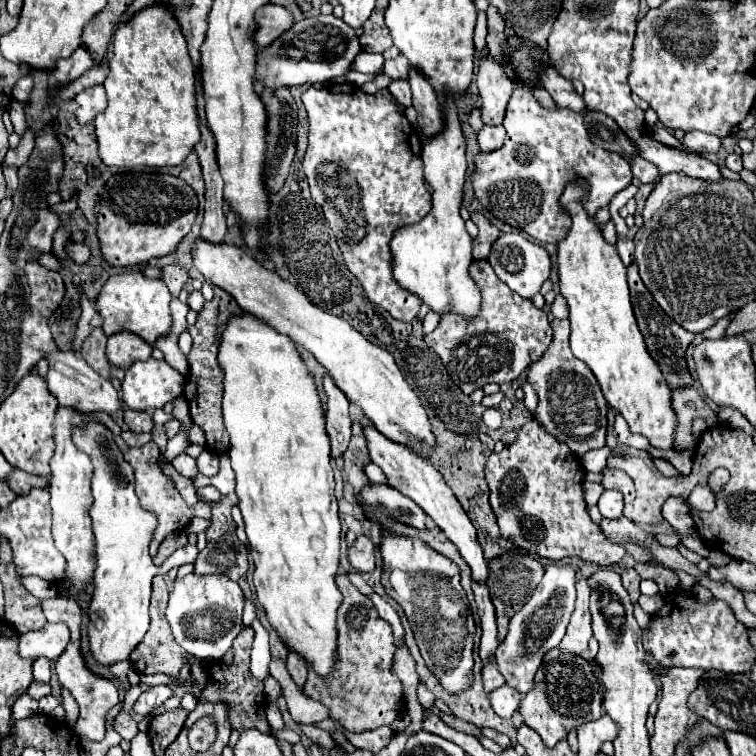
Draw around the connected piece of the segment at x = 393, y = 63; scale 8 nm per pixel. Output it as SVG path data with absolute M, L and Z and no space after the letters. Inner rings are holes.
M400 54L400 56L394 58L394 60L386 60L382 70L384 70L390 78L408 78L408 66L410 66L408 58L404 58L404 56Z

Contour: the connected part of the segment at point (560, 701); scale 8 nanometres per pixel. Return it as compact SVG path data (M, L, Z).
M560 648L550 650L536 672L536 686L522 698L518 710L524 716L524 724L536 730L546 746L556 746L570 728L578 728L602 716L602 692L594 664L586 658L564 654Z

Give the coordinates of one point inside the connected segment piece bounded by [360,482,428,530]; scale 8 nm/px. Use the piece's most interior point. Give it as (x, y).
(395, 505)

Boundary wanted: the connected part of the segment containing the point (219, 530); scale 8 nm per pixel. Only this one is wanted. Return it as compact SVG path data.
M230 494L226 498L222 498L220 502L212 504L212 526L206 530L206 550L198 554L196 562L194 562L194 574L228 574L228 578L232 578L234 582L238 582L246 572L248 572L248 550L246 546L236 538L234 530L234 520L230 516L230 508L238 502L236 494Z

